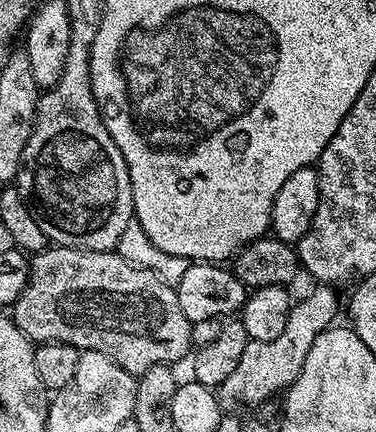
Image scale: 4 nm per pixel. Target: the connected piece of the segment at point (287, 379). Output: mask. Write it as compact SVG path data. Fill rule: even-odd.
M314 286L299 304L297 301L291 307L288 323L276 338L272 338L270 342L247 339L244 355L240 357L236 370L232 370L232 374L228 374L228 378L220 386L221 395L226 395L230 400L243 400L246 404L258 404L261 400L268 399L273 392L281 393L289 388L300 374L300 366L304 366L304 358L308 358L312 342L335 323L338 296L334 292L337 291L330 286Z

